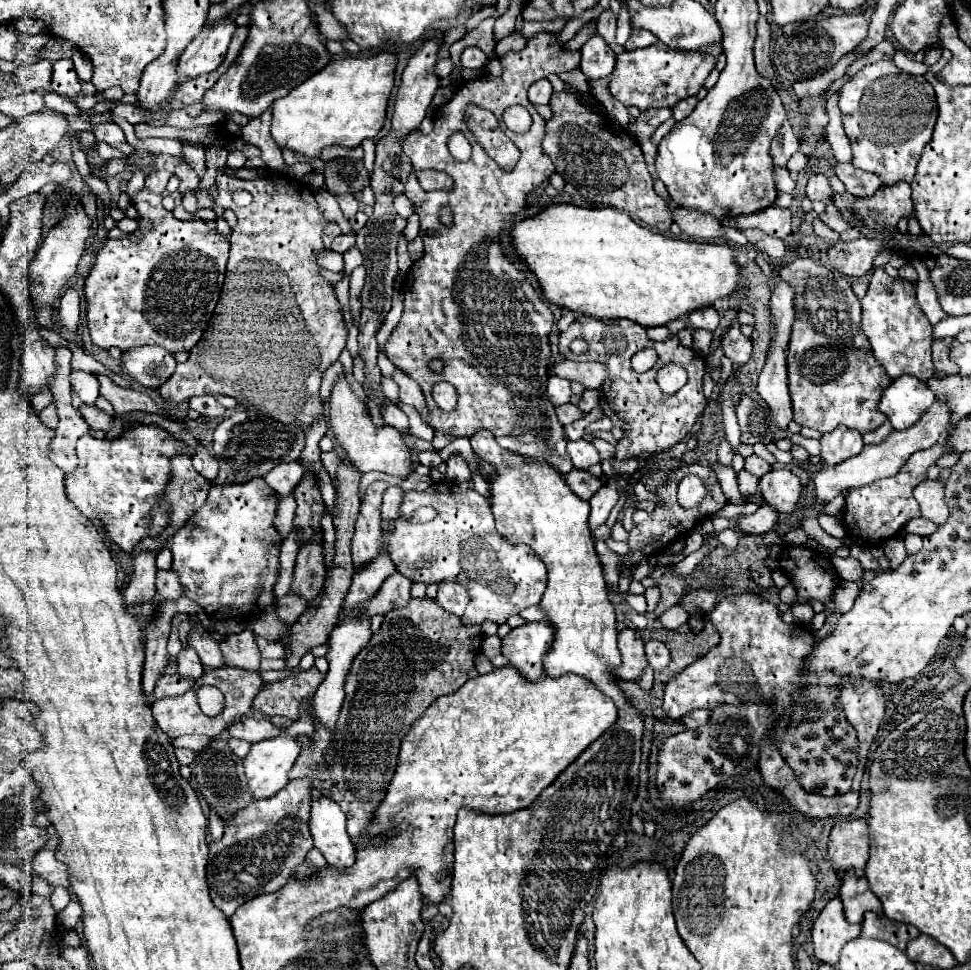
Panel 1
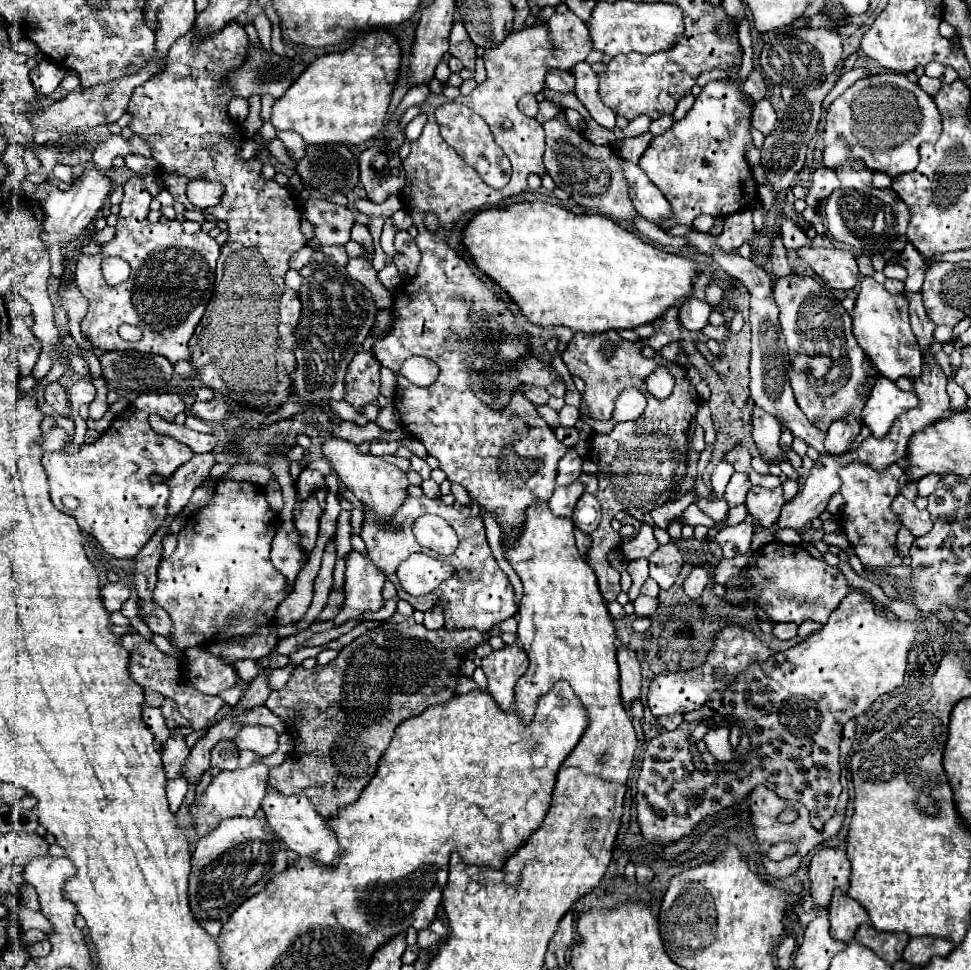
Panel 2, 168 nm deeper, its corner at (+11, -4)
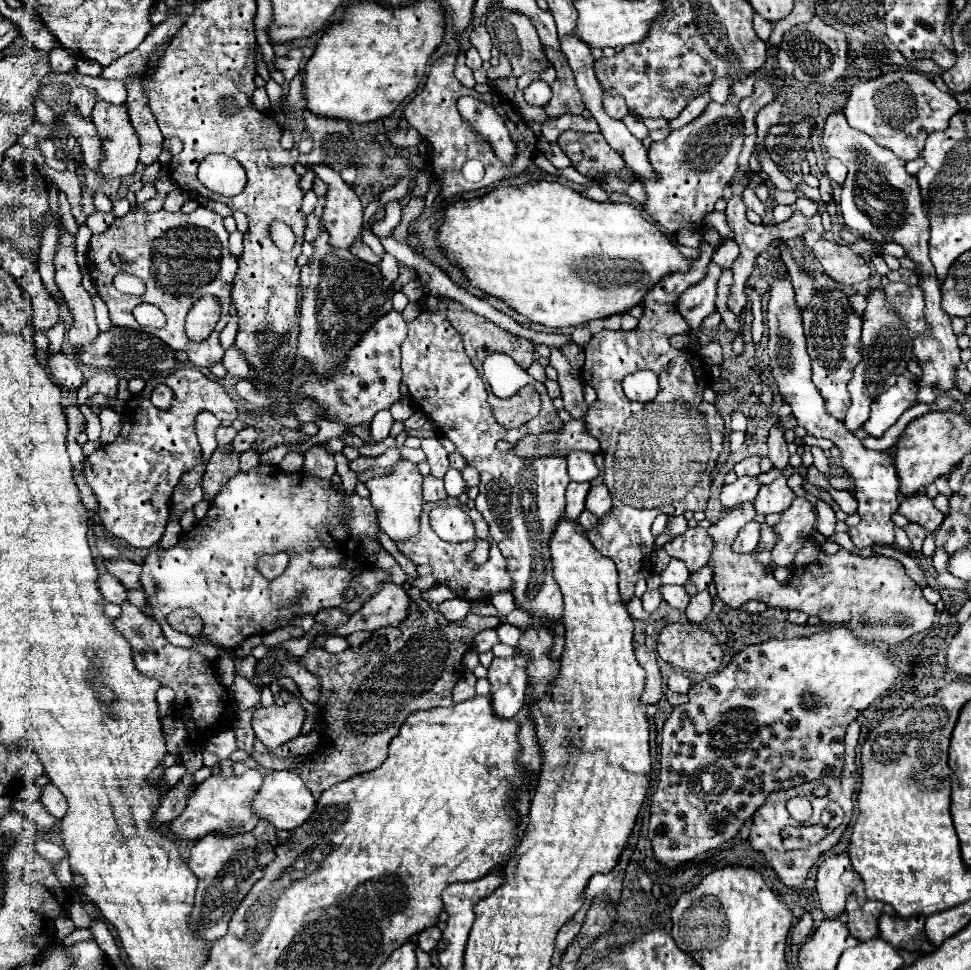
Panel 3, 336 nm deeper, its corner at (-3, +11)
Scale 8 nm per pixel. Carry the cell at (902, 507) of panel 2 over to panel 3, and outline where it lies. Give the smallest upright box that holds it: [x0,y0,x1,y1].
[899,492,945,532]

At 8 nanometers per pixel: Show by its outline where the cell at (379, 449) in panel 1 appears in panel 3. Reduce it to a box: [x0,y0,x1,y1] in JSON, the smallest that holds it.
[365,460,423,542]

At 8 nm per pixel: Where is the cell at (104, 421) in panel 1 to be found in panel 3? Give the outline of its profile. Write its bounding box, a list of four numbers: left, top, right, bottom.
[47,354,83,390]

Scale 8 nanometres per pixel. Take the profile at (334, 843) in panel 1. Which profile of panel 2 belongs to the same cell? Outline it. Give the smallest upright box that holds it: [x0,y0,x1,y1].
[261,791,337,863]

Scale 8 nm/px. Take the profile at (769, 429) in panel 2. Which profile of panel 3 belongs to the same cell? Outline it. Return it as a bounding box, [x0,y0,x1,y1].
[767,420,789,468]

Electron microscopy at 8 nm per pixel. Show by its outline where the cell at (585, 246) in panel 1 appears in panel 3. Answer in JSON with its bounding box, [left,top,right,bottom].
[439,182,691,328]

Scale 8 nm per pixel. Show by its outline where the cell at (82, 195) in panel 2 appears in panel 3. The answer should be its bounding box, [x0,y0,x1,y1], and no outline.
[91,102,139,180]

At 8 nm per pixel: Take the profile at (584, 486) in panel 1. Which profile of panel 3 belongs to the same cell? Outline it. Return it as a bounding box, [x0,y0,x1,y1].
[565,482,591,520]

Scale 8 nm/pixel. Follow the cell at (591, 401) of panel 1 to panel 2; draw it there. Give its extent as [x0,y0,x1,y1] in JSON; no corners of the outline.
[559,405,579,427]

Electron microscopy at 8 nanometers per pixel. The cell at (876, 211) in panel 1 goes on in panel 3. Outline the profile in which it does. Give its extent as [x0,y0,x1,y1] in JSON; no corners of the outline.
[823,112,935,276]

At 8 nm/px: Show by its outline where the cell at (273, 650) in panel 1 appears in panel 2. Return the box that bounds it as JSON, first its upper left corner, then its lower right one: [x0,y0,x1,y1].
[233,659,259,681]

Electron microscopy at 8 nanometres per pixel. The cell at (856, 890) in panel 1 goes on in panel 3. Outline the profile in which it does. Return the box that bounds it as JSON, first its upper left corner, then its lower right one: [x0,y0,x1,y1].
[845,894,885,942]

